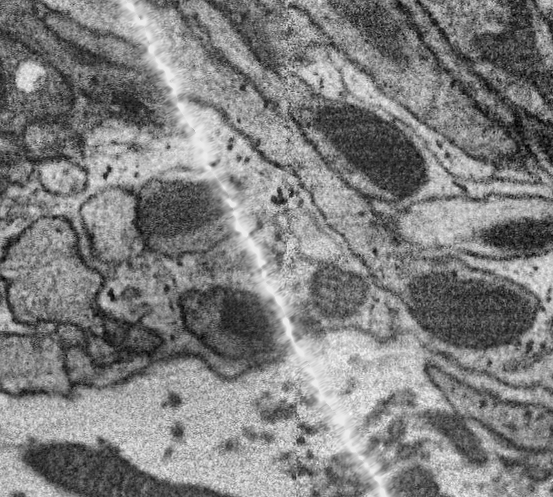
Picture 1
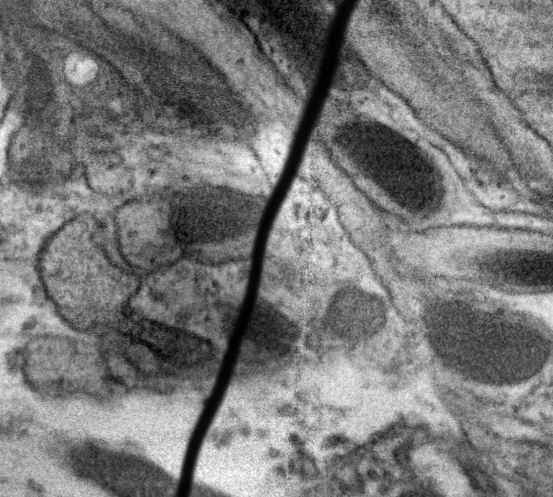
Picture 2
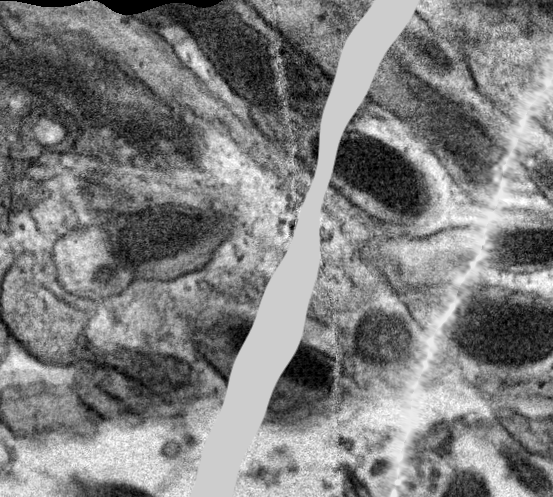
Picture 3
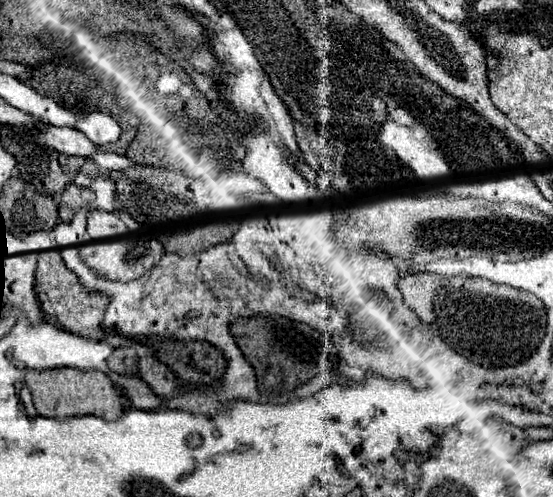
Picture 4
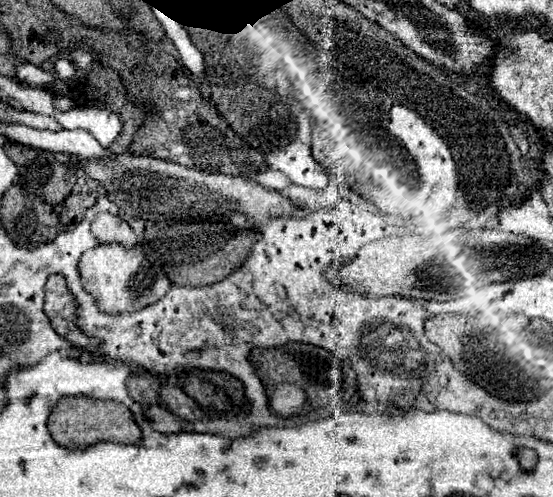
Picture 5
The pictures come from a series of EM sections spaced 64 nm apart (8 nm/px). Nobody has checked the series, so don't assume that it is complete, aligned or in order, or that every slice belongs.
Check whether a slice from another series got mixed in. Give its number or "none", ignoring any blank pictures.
none

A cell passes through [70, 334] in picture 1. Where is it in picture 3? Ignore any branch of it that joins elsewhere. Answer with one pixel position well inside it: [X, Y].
[91, 379]

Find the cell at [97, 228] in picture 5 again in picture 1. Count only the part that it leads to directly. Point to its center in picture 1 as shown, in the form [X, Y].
[57, 175]

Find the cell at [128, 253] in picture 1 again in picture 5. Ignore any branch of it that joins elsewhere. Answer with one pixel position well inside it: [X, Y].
[122, 280]

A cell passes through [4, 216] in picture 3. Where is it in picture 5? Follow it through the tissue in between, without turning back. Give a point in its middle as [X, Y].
[29, 223]

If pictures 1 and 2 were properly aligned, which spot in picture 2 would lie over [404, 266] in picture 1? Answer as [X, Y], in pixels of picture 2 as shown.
[426, 291]

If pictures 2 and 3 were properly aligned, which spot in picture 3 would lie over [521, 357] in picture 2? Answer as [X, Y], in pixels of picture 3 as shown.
[539, 333]

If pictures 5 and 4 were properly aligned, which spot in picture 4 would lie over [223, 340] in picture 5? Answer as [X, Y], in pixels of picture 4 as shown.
[212, 314]

